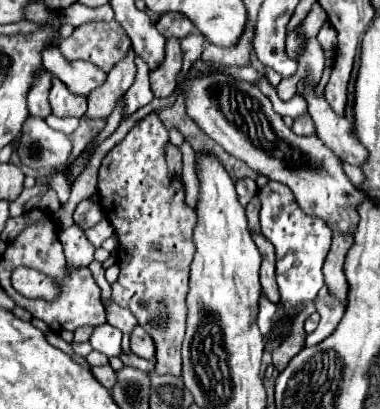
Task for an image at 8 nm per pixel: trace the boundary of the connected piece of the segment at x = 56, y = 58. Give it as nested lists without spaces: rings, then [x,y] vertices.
[[[50,48],[44,56],[44,64],[50,74],[60,78],[70,92],[80,94],[80,96],[90,96],[92,90],[100,88],[106,82],[106,72],[86,60],[76,60],[76,62],[66,62],[58,48]]]

